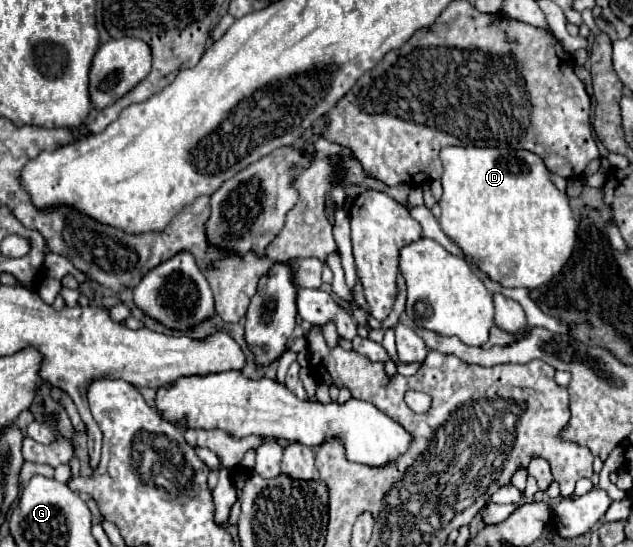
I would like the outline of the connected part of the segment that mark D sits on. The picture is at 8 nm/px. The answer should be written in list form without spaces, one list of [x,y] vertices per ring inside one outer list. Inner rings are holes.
[[[445,147],[439,157],[443,163],[441,229],[463,249],[465,257],[503,287],[537,289],[549,283],[573,253],[577,221],[567,195],[553,185],[541,157],[523,149],[499,147]]]

